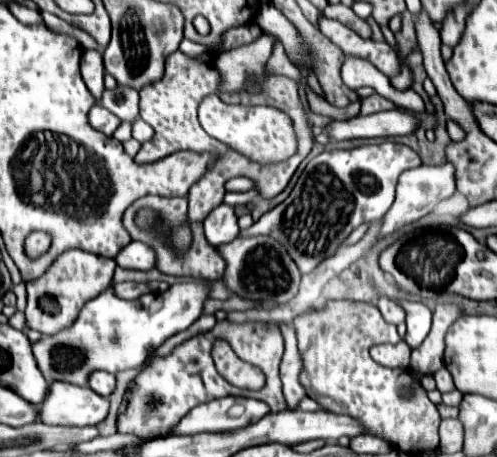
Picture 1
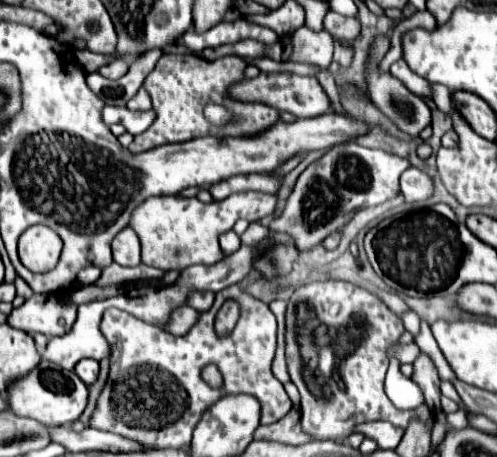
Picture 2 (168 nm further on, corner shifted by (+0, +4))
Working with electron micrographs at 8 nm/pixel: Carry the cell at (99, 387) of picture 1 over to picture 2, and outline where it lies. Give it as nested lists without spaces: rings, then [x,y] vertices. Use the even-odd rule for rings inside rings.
[[[85,359],[85,361],[79,361],[75,365],[75,373],[81,377],[81,381],[85,381],[87,385],[93,383],[97,379],[97,373],[99,373],[99,363],[93,361],[93,359]]]

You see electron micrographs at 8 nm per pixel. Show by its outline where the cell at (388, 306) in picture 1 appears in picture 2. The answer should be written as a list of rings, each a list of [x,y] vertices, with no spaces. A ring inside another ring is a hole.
[[[407,311],[405,315],[401,315],[401,321],[403,321],[405,329],[407,329],[413,337],[417,337],[417,333],[419,333],[419,317],[417,317],[417,313]]]

